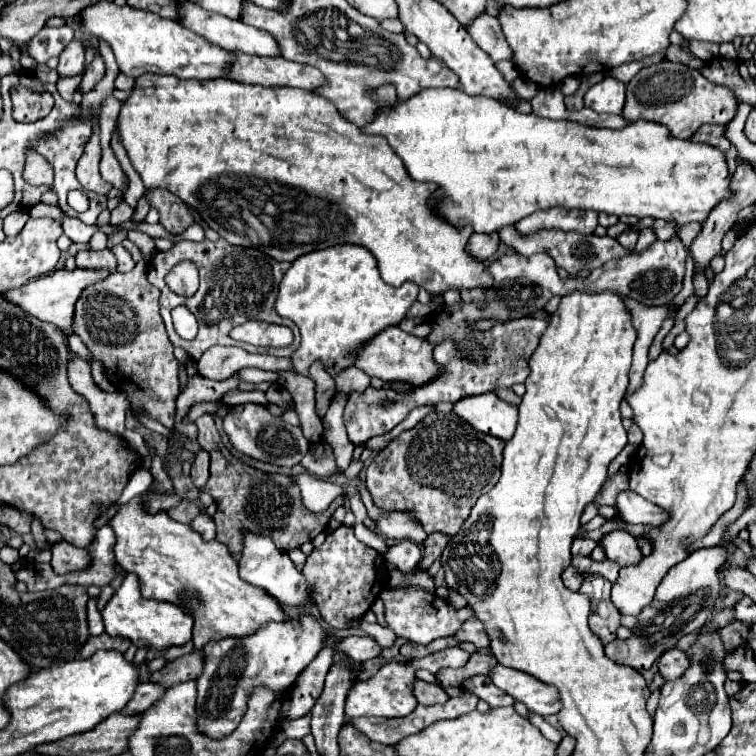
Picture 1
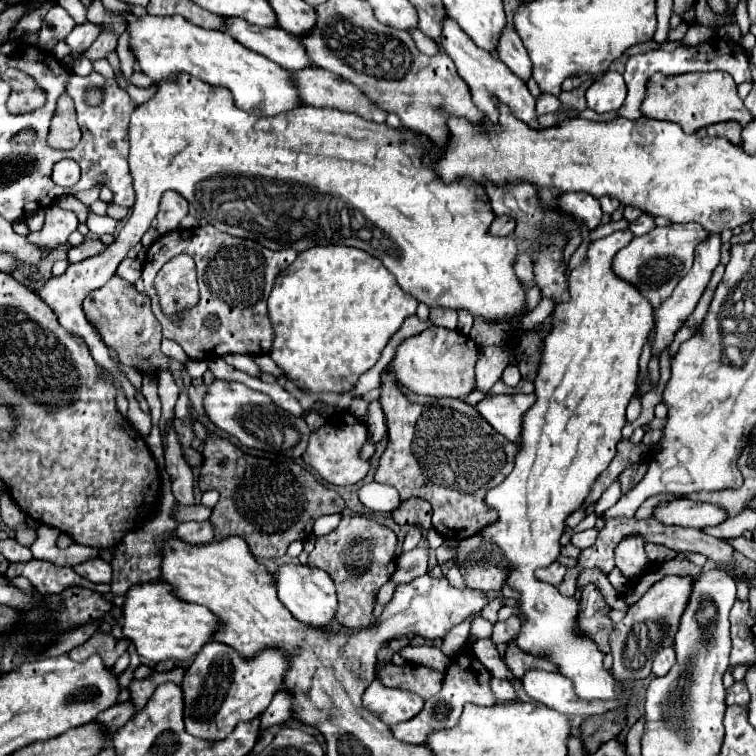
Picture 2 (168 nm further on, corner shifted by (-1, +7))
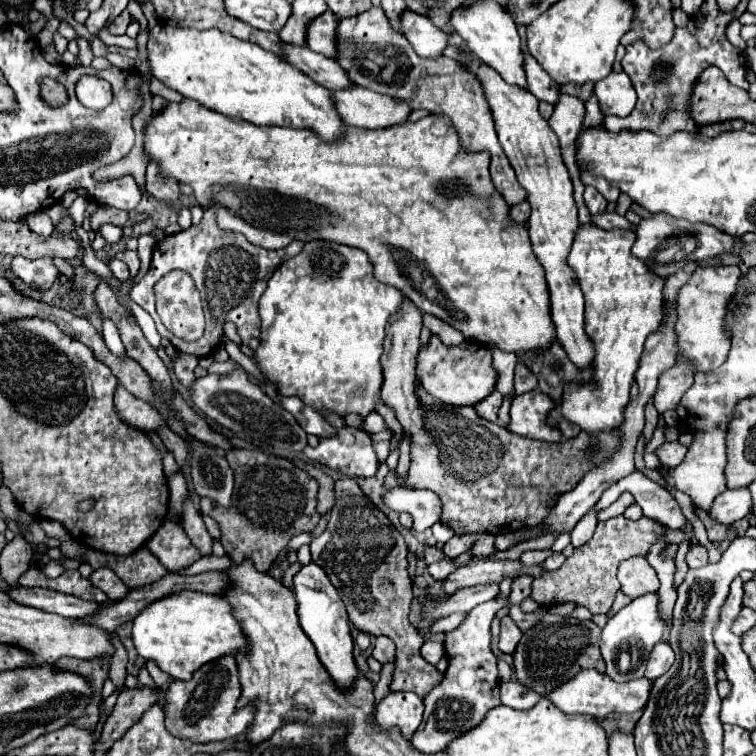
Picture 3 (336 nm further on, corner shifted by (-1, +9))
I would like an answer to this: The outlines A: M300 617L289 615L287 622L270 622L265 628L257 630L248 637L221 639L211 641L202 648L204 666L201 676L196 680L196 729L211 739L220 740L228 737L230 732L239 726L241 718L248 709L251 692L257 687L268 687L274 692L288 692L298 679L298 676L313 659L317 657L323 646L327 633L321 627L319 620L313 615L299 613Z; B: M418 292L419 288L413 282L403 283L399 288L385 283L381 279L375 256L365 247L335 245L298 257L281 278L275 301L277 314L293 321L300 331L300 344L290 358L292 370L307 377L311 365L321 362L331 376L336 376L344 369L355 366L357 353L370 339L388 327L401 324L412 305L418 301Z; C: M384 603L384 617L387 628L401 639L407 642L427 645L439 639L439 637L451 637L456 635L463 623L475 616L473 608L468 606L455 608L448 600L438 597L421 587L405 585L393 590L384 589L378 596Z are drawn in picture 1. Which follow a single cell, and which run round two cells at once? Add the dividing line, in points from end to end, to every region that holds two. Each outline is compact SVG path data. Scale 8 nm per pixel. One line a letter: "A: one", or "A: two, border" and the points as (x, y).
A: one
B: one
C: one

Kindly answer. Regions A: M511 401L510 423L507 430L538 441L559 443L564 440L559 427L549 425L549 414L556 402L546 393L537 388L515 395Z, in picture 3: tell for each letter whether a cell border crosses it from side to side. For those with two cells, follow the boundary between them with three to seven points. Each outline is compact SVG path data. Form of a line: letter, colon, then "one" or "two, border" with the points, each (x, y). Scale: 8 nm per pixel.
A: one

